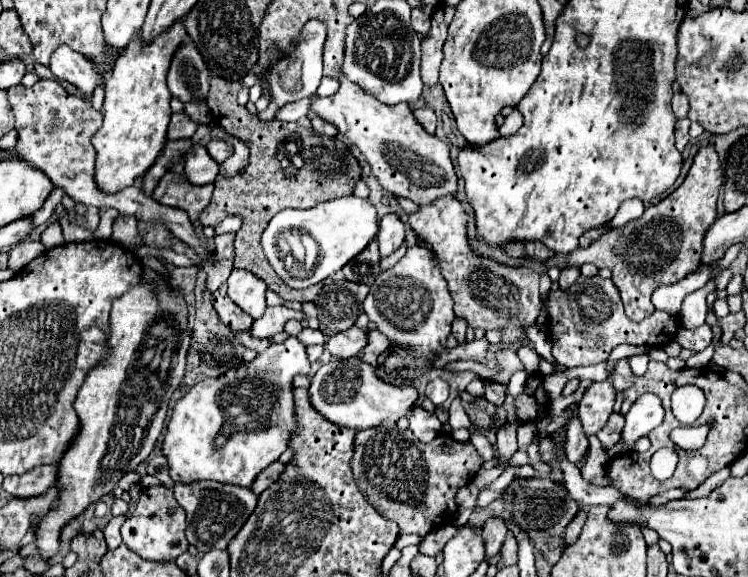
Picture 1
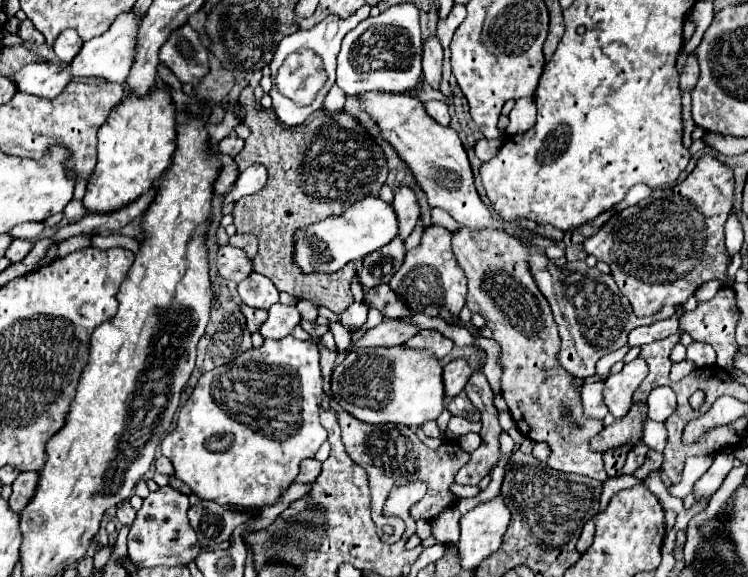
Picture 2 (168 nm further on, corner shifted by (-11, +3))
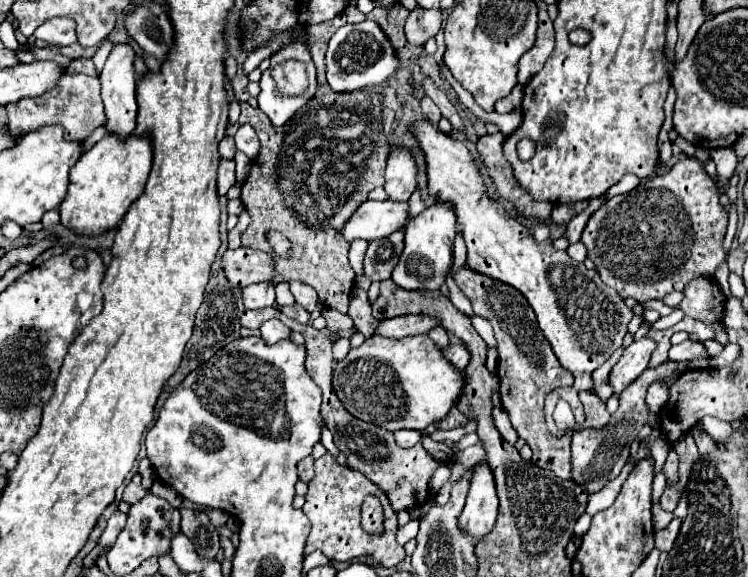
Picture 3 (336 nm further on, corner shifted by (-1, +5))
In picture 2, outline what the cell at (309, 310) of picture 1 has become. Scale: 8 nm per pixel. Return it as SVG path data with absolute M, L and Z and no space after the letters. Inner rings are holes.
M330 322L329 328L334 336L337 349L345 351L350 347L350 335L347 329L337 322Z

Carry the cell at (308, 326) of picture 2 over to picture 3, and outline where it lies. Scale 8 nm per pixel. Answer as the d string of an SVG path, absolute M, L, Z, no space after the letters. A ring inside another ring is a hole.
M292 304L292 306L280 306L280 312L286 314L288 318L300 322L300 324L308 324L308 322L310 322L310 314L308 314L302 306L298 306L298 304Z

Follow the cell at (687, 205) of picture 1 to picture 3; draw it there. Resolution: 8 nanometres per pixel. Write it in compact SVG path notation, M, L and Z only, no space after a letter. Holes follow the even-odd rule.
M682 158L664 176L642 180L632 192L606 200L590 216L580 242L588 248L588 258L596 264L600 278L624 300L634 298L640 304L652 298L662 300L674 290L684 290L686 284L694 278L714 278L716 268L726 262L722 242L728 226L728 212L718 202L720 190L706 174L704 164L696 158Z

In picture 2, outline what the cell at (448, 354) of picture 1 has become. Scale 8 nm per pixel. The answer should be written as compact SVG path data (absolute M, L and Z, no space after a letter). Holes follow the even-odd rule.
M422 330L416 336L412 336L406 346L410 348L428 348L436 354L436 358L444 358L446 354L450 354L452 350L452 340L448 340L446 336L442 336L438 330Z

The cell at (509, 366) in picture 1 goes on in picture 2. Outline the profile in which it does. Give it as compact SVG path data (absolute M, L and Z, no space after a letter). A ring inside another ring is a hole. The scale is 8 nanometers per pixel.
M468 228L452 234L452 250L468 278L468 308L486 318L486 326L492 328L494 340L502 348L502 396L518 430L526 438L550 446L550 468L604 482L608 476L602 454L588 446L588 440L604 428L604 420L584 415L580 388L574 386L574 376L558 362L560 338L556 322L528 270L528 250L506 232L470 232ZM562 404L570 406L566 418L560 416Z

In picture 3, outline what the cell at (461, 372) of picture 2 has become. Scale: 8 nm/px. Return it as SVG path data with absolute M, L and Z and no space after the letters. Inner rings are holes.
M456 344L456 346L446 346L444 350L442 350L442 354L444 354L444 358L458 370L458 372L462 372L464 368L466 368L466 364L468 364L468 360L470 360L470 354L468 354L468 350L466 350L466 346L464 344Z

